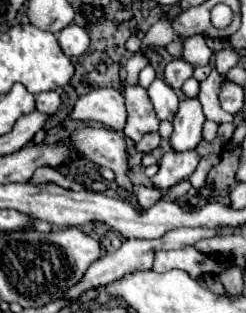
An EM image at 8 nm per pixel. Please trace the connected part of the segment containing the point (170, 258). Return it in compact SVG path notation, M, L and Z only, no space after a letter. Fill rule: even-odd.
M186 245L182 249L172 249L172 251L156 251L154 255L154 267L152 271L156 273L164 273L170 269L182 269L186 271L190 277L198 277L202 273L220 273L224 267L228 265L228 261L222 259L214 259L210 255L204 255L200 251L196 251L192 245Z

